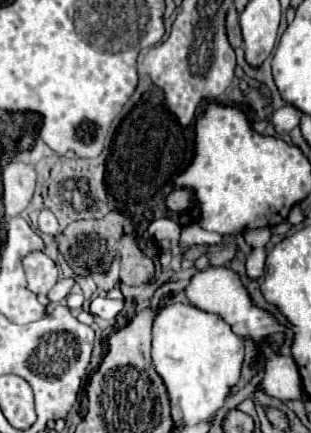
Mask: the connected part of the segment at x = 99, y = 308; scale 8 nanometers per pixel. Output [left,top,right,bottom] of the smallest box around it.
[89,297,123,323]

